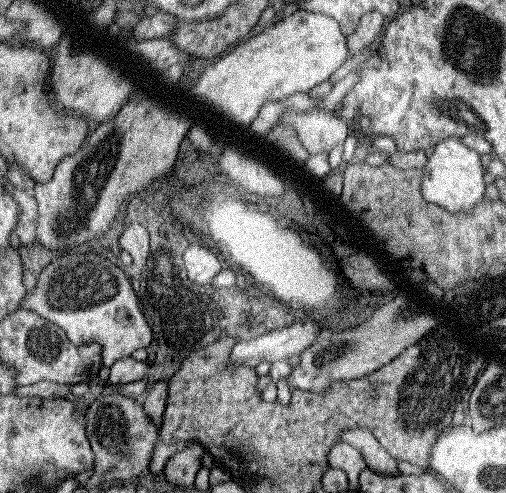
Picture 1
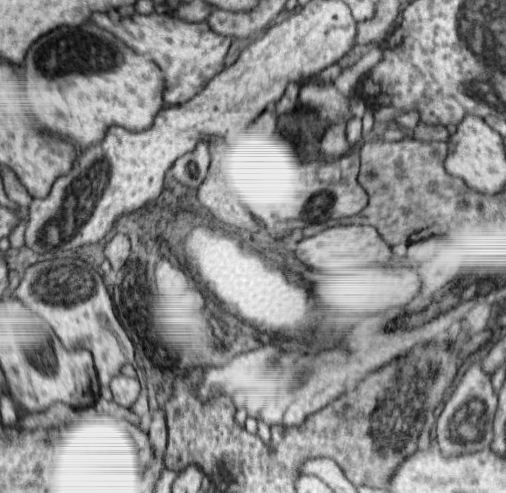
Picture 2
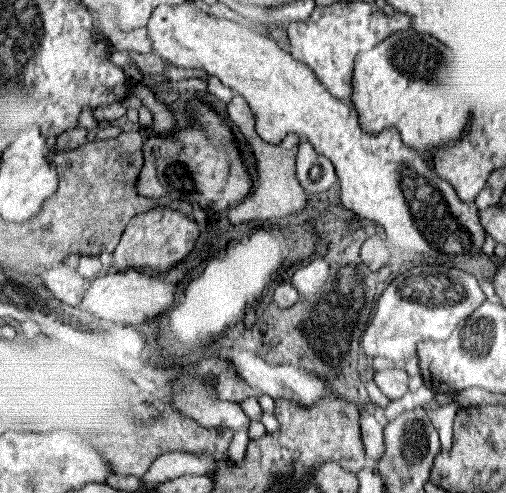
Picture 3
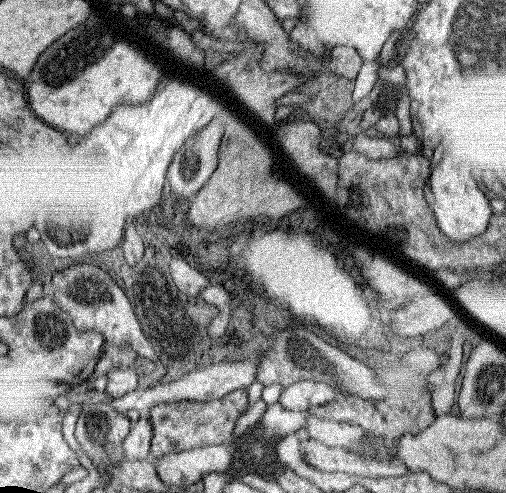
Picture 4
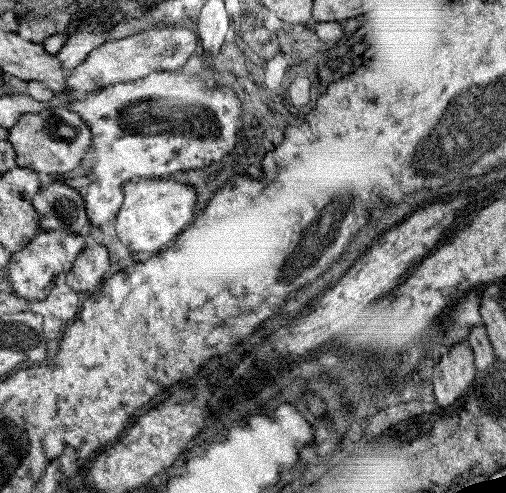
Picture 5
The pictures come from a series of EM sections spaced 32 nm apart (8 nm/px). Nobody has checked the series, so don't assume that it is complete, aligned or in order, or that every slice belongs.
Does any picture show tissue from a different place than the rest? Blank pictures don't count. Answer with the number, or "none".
5

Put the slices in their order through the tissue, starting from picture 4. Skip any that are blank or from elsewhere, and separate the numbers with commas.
4, 3, 2, 1

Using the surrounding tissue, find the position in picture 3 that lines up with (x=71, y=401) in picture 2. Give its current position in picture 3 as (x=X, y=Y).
(x=458, y=386)

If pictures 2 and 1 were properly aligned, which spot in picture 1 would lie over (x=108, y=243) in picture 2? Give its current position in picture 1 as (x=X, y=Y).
(x=123, y=234)

